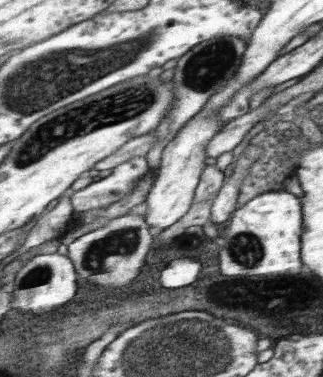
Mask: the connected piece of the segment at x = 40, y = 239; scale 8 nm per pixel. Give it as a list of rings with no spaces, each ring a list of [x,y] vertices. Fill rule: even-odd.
[[[71,191],[63,194],[63,196],[58,199],[58,204],[55,208],[51,209],[46,217],[41,217],[37,221],[37,225],[35,225],[31,233],[27,235],[27,239],[25,239],[24,244],[21,249],[17,251],[17,254],[23,254],[27,249],[39,247],[39,245],[42,245],[45,241],[59,238],[65,233],[75,214],[71,194]]]

